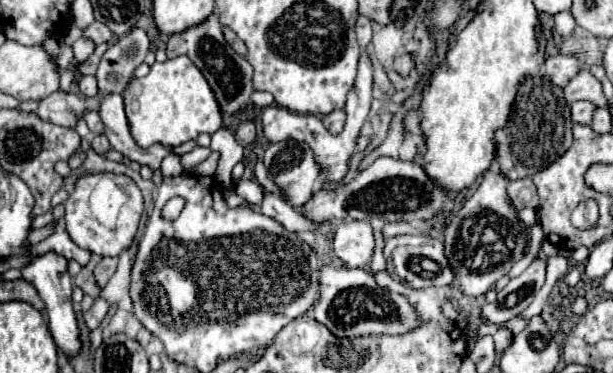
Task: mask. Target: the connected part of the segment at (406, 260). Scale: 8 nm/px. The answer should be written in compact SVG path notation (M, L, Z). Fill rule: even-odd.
M401 235L401 237L389 239L385 243L383 253L387 257L389 275L393 279L397 275L401 281L409 283L415 289L429 287L429 285L451 285L455 281L455 273L447 263L443 243L439 239L423 237L423 235L417 235L417 237ZM425 257L441 265L441 271L437 271L433 277L421 277L423 269L419 263Z

